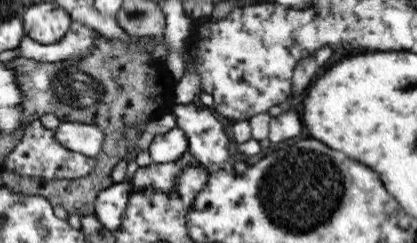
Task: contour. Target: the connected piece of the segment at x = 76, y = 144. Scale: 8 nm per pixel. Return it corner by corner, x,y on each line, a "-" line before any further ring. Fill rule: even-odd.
61,122
56,137
64,147
91,158
101,152
105,142
102,128
89,123

